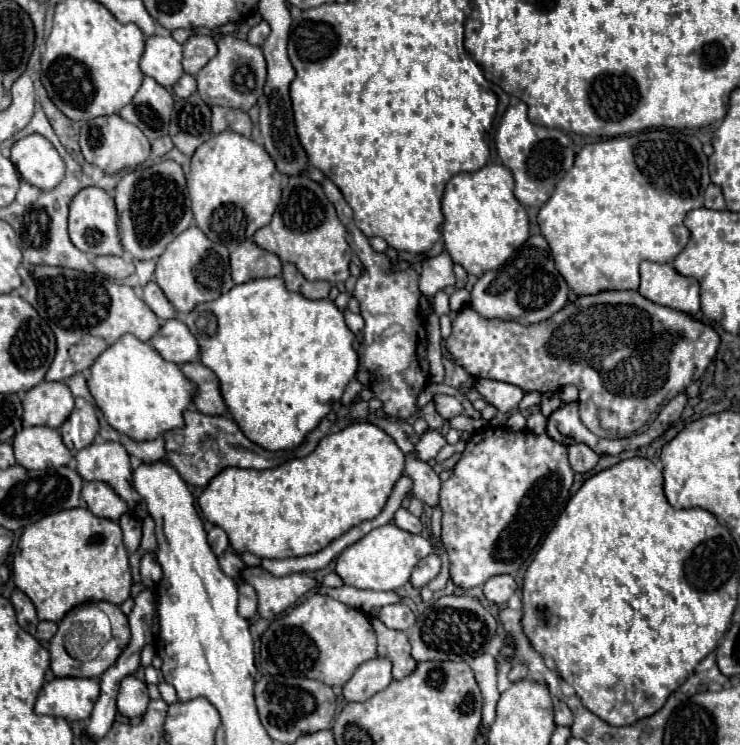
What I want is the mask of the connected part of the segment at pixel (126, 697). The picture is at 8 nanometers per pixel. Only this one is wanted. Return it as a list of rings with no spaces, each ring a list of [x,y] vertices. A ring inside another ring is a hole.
[[[135,676],[123,678],[123,682],[119,686],[119,696],[117,696],[117,710],[119,710],[119,714],[123,714],[127,718],[141,716],[145,712],[147,704],[149,704],[147,684],[141,682]]]

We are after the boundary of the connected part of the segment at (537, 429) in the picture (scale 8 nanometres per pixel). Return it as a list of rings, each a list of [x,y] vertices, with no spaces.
[[[541,412],[531,414],[531,416],[527,418],[527,428],[529,428],[531,432],[535,432],[535,434],[543,434],[543,432],[545,432],[545,424],[547,424],[547,418],[545,418]]]

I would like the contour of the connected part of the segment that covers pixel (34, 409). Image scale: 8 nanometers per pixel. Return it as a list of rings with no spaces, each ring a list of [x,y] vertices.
[[[41,382],[23,398],[23,424],[59,428],[73,410],[73,394],[65,382]]]

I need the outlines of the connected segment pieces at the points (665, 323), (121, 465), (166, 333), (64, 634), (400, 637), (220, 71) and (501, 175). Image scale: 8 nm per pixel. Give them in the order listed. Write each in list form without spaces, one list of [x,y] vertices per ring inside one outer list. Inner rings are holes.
[[[625,290],[581,296],[559,310],[551,320],[533,326],[485,320],[475,310],[465,306],[453,320],[453,332],[447,338],[447,350],[451,352],[453,360],[471,376],[509,382],[525,392],[535,390],[545,394],[573,384],[581,392],[587,392],[595,402],[603,430],[613,438],[623,438],[643,430],[647,420],[665,402],[683,392],[693,380],[701,378],[715,358],[719,342],[719,334],[713,326],[703,324],[685,312],[655,304],[635,290]]]
[[[93,442],[75,454],[77,472],[83,480],[99,480],[109,484],[133,510],[139,494],[131,484],[129,454],[119,442]]]
[[[179,318],[165,320],[165,324],[157,330],[157,334],[149,340],[151,346],[169,362],[185,364],[197,358],[199,344],[195,336],[189,332],[187,324]]]
[[[92,602],[92,604],[77,606],[75,610],[68,612],[60,623],[55,636],[49,642],[51,670],[57,678],[65,678],[65,676],[99,678],[119,658],[119,654],[123,652],[123,648],[129,644],[129,638],[131,638],[127,616],[119,610],[119,606],[109,604],[109,602]],[[109,620],[111,620],[111,626],[109,626]],[[87,660],[91,660],[91,662],[87,662]]]
[[[371,618],[371,624],[377,634],[377,654],[391,660],[395,680],[405,678],[417,666],[417,662],[411,656],[407,632],[391,630],[383,622],[379,622],[377,618]]]
[[[231,34],[223,36],[217,42],[217,46],[219,46],[217,56],[211,58],[195,76],[197,92],[201,100],[205,100],[205,104],[209,106],[229,106],[229,108],[239,108],[243,112],[249,112],[263,96],[263,84],[267,76],[263,52],[259,46],[253,46],[247,40],[239,40]]]
[[[487,164],[477,172],[461,172],[449,180],[449,186],[443,194],[443,242],[451,260],[461,264],[469,274],[481,276],[489,270],[499,268],[527,238],[529,238],[529,220],[525,208],[513,196],[513,174],[503,164]]]

